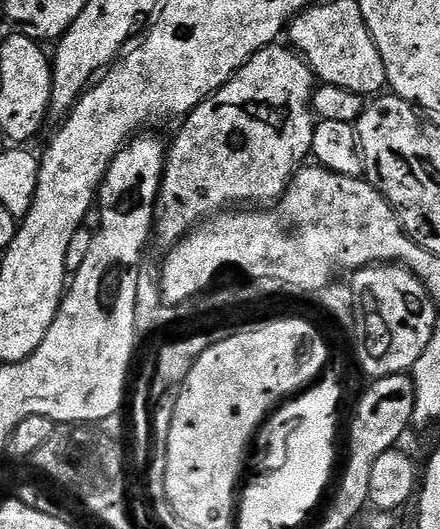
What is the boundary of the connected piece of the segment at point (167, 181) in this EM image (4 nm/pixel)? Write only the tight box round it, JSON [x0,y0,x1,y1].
[155,43,317,247]

